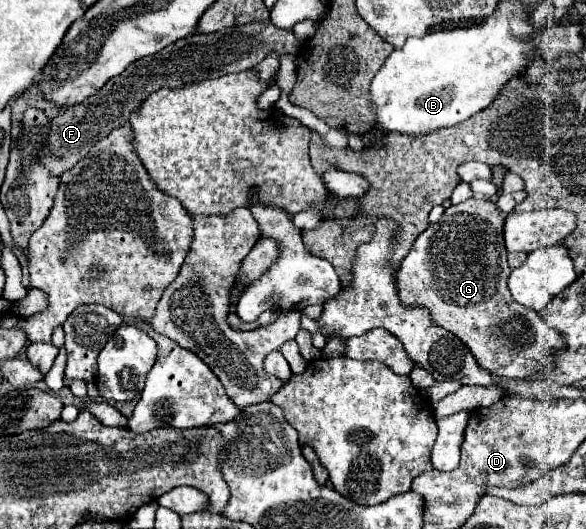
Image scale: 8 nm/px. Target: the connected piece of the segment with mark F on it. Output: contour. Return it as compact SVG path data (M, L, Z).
M251 23L251 25L237 25L231 29L223 29L217 33L201 35L195 33L187 39L181 39L163 51L159 51L153 57L143 57L131 63L121 75L109 79L103 89L97 91L97 95L87 97L81 105L69 107L61 111L51 127L43 149L43 163L49 175L63 175L69 171L77 161L81 161L89 149L101 141L105 135L109 135L115 127L121 127L129 121L129 115L133 109L141 105L141 101L155 93L161 87L183 87L189 83L199 83L209 77L221 77L227 73L239 73L255 67L265 59L265 55L285 55L285 53L297 53L299 51L299 39L293 35L293 31L281 31L279 27L273 27L273 23Z

